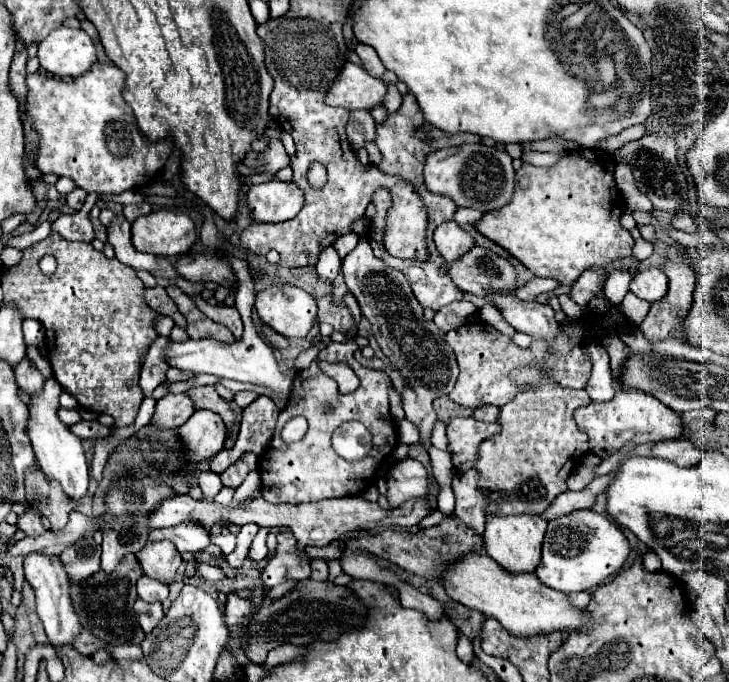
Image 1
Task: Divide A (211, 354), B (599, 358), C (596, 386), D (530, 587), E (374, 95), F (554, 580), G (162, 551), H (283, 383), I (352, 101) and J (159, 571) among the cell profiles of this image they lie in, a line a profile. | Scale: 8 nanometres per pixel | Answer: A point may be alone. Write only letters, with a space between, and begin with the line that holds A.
A H
B C
D
E I
F
G J

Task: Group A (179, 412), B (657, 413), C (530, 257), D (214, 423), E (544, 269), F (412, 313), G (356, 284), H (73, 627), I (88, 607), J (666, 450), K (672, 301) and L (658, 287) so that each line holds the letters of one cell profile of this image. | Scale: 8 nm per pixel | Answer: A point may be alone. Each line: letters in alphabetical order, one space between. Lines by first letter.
A
B
C E
D
F G
H
I
J
K
L

